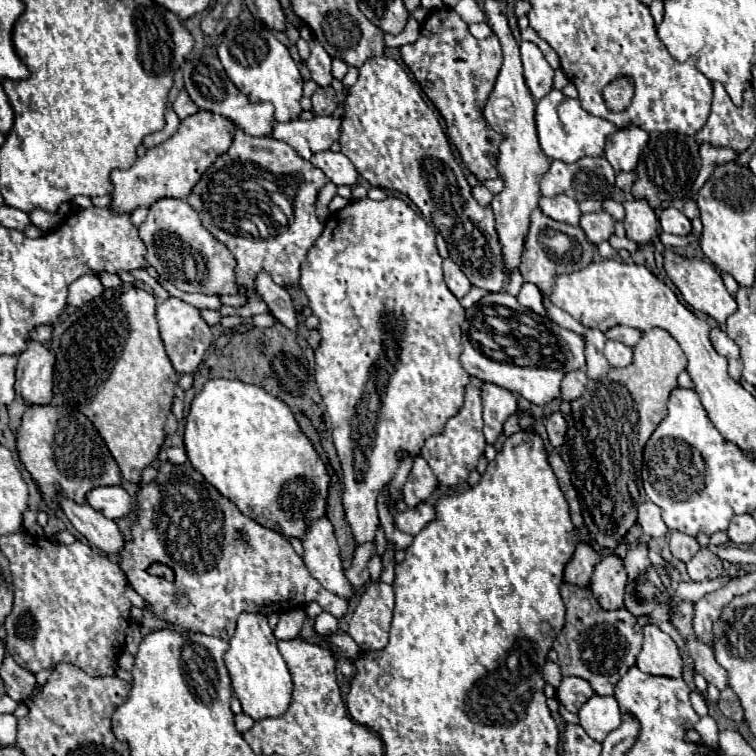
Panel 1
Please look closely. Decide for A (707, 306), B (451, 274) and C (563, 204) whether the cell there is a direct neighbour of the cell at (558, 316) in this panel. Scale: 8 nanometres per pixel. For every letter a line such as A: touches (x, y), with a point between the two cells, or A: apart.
A: apart
B: apart
C: touches (556, 219)

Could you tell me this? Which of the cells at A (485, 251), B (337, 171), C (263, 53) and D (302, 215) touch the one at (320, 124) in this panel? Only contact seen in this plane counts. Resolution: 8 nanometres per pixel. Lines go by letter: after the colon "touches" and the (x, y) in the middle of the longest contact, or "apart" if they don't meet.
A: touches (340, 129)
B: touches (318, 152)
C: touches (287, 121)
D: touches (290, 147)

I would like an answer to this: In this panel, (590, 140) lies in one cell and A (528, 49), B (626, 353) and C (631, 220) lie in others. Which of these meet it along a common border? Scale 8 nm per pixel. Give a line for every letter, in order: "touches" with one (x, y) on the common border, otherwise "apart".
A: touches (545, 95)
B: apart
C: apart

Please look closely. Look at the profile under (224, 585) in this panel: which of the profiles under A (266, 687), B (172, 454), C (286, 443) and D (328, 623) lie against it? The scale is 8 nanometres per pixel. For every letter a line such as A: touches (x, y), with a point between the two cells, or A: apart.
A: touches (238, 618)
B: touches (175, 463)
C: touches (234, 503)
D: touches (332, 614)

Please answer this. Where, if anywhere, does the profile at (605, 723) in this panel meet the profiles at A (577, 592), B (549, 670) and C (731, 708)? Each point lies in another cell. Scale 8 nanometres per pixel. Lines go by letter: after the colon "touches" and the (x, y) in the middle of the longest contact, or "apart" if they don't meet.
A: touches (603, 695)
B: apart
C: apart

